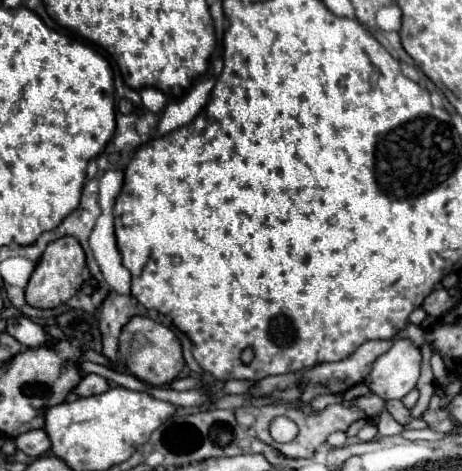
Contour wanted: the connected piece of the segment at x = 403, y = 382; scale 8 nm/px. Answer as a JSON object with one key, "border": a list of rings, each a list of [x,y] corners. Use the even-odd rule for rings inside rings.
{"border":[[[400,337],[392,349],[374,361],[370,375],[364,379],[366,387],[382,399],[402,399],[416,387],[420,377],[422,353],[410,339]]]}

